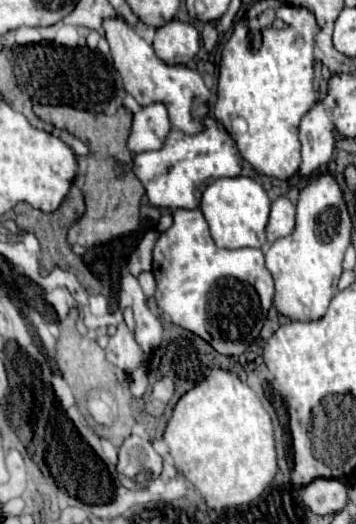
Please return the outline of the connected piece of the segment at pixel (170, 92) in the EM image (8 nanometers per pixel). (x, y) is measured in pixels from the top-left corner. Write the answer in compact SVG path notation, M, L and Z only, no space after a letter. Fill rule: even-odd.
M108 19L104 23L104 29L106 29L106 41L108 41L110 51L112 51L114 67L122 75L126 93L130 93L138 101L138 105L140 107L146 107L150 103L166 105L170 123L176 129L180 129L188 135L194 135L200 129L204 129L202 119L210 112L211 93L203 78L200 77L200 73L186 67L186 65L166 65L166 63L162 63L156 57L152 45L148 45L122 19ZM192 108L196 108L198 115L194 115L194 109Z

